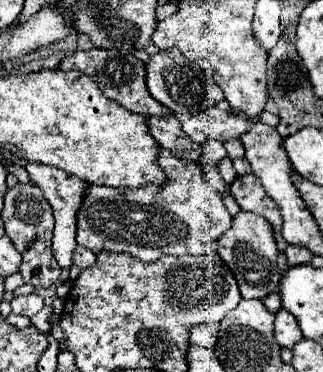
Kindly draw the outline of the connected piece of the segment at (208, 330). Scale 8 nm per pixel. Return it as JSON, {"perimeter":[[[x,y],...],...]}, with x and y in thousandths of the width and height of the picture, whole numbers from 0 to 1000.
{"perimeter":[[[678,868],[613,874],[591,884],[588,919],[598,927],[622,927],[622,933],[641,933],[659,944],[672,927],[672,895],[678,895]]]}

